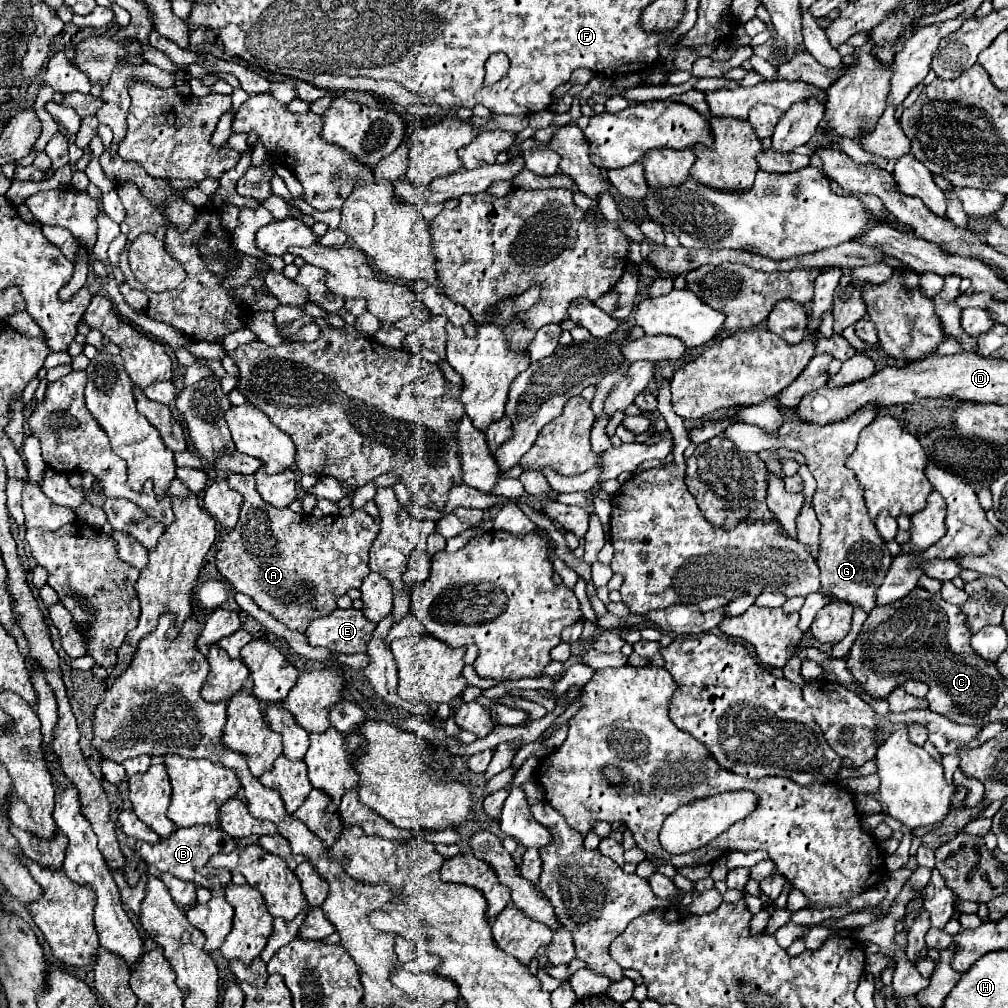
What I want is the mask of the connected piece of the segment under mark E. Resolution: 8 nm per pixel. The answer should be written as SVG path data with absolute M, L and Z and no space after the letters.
M336 608L330 616L318 618L308 626L308 642L342 654L366 652L366 644L376 624L364 618L362 610Z

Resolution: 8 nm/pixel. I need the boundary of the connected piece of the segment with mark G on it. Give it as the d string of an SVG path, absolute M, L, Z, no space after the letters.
M864 406L862 410L856 410L850 418L834 422L830 426L806 424L800 420L786 422L778 430L778 436L770 436L762 428L744 422L734 422L722 432L724 438L732 440L742 452L760 452L772 446L786 446L788 450L800 452L806 458L808 468L818 484L812 506L822 524L818 558L822 588L828 590L828 594L836 600L846 600L860 606L866 614L876 606L876 590L880 588L880 582L884 582L884 574L888 572L892 554L868 516L864 489L858 484L856 474L846 468L846 460L856 450L860 432L874 420L874 416L876 406Z

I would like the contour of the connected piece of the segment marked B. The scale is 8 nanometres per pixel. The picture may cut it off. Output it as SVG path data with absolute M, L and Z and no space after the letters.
M214 826L180 828L172 836L164 838L164 842L158 842L158 844L148 844L148 842L136 840L136 852L144 862L150 864L152 872L156 872L156 874L170 872L172 876L176 876L180 880L194 882L196 886L204 886L208 890L222 890L232 880L232 874L228 870L212 870L212 868L208 868L206 866L208 856L212 856L216 852L232 852L234 848L236 848L234 840L228 834L224 834L220 828L214 828Z

